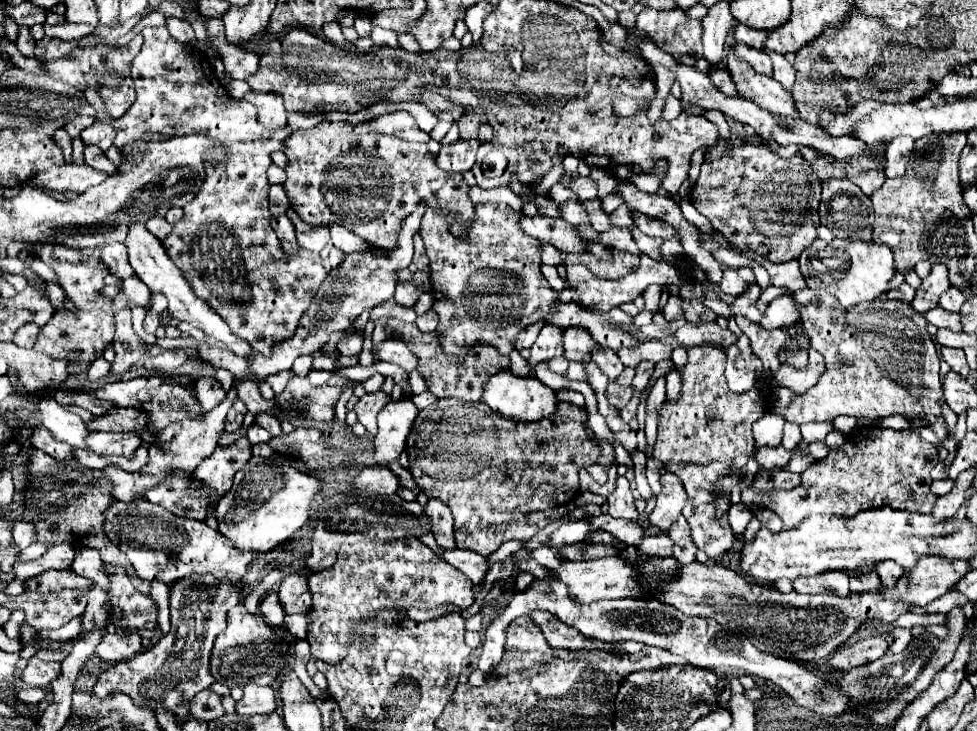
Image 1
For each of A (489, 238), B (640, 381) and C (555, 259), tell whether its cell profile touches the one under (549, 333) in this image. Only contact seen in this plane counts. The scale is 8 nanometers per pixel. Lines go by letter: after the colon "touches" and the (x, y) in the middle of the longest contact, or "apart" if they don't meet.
A: touches (556, 325)
B: apart
C: apart

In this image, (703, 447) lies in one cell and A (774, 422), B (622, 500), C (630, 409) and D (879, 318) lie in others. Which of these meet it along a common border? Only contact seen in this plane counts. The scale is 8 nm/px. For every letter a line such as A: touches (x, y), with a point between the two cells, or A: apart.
A: touches (751, 428)
B: apart
C: apart
D: touches (767, 401)

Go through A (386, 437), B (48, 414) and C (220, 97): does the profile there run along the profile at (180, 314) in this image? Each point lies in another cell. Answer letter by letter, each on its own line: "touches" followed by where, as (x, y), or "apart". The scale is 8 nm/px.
A: apart
B: apart
C: touches (203, 300)

